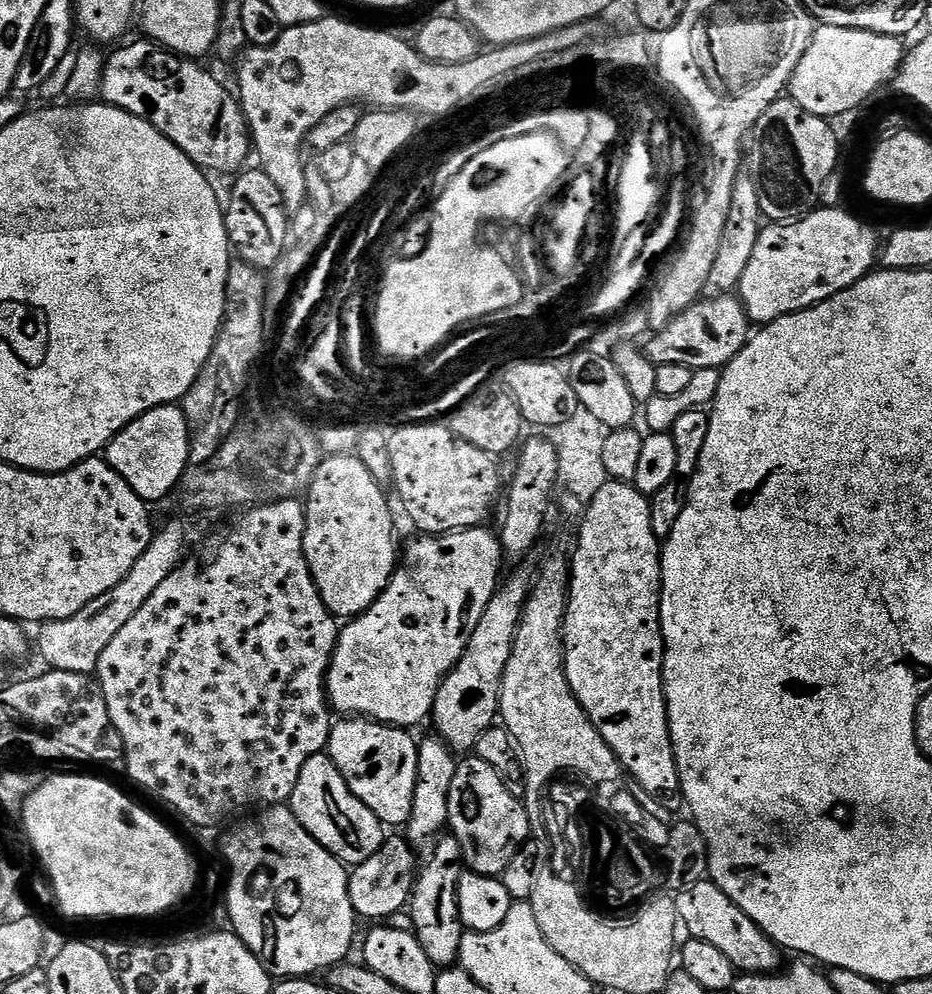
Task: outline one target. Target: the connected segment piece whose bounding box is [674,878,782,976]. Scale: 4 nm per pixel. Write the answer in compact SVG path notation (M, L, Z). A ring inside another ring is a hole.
M711 878L694 882L694 886L689 888L679 889L674 899L683 931L685 928L691 939L710 942L710 946L715 946L724 957L730 958L737 973L766 976L781 971L780 945L775 944Z

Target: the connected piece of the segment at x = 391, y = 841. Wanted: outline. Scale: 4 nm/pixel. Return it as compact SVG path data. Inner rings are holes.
M389 835L383 846L366 862L355 865L348 877L348 893L357 917L364 916L368 922L384 922L387 916L395 912L405 911L406 905L412 898L412 886L418 875L418 860L412 857L413 845L403 835Z

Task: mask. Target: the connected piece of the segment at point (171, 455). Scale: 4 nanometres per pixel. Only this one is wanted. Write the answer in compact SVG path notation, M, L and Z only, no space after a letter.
M179 403L163 404L160 408L150 410L134 422L130 422L109 442L106 449L108 465L124 479L126 483L146 502L165 501L175 491L179 480L190 465L192 431L188 424L189 413Z

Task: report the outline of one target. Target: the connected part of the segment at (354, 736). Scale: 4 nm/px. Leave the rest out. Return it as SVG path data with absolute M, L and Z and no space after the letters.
M340 718L333 723L332 732L328 736L328 746L326 755L334 762L334 766L338 766L338 770L342 774L342 778L346 778L346 782L350 786L350 790L358 797L368 809L379 818L380 823L385 826L391 824L400 824L400 826L407 825L410 818L410 810L414 802L414 790L416 789L416 767L418 766L418 754L416 753L418 744L414 739L412 741L413 733L403 728L394 728L390 724L377 724L375 720L367 718Z

